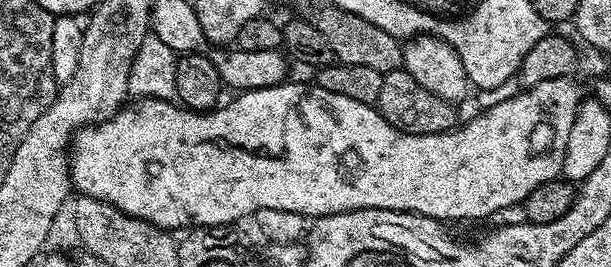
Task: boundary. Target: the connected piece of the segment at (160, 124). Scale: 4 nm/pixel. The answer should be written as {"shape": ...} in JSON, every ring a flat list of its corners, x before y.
{"shape":[[572,77,542,79,538,85,517,90,517,95,512,95,509,99,498,100,493,107,488,107,481,115,474,116,465,127,460,125,451,131,441,131,438,135,411,135,400,131,394,125,387,123,373,104,353,101,351,97,342,97,342,93,330,93,330,89,322,89,316,86,315,82,285,81,266,89,239,92,233,103,225,102,219,108,220,115,190,111,187,107,166,99,140,97,133,102,136,104,132,108,131,106,127,108,128,115,124,115,125,113,111,115,104,123,85,127,79,132,78,138,70,147,72,185,80,195,106,201,120,211,125,211,130,217,138,217,150,225,163,227,169,233,175,232,175,227,192,229,232,225,237,222,235,219,244,219,247,215,248,218,255,216,258,209,290,209,290,213,298,213,305,217,346,213,354,209,394,209,441,221,484,219,495,211,504,211,507,207,514,206,515,203,516,206,523,204,527,195,538,188,538,185,555,179,561,174,566,141,570,137,570,125,576,123,576,111,582,102,580,87,574,80,575,78]]}

